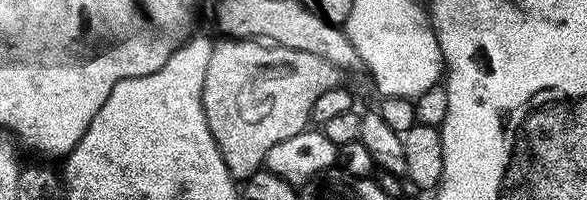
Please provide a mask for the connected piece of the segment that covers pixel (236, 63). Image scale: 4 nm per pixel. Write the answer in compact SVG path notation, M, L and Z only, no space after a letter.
M236 38L225 40L222 44L221 41L214 43L211 62L207 62L207 70L203 78L201 101L207 118L207 126L219 146L219 154L227 166L227 170L233 175L234 181L244 182L248 180L264 165L267 154L273 146L279 146L279 142L283 142L287 138L295 138L295 134L306 131L311 124L315 98L319 98L319 94L324 94L327 90L338 87L342 83L341 76L343 76L342 69L331 66L331 62L326 62L326 60L319 58L316 54L307 54L303 50L291 50L282 44L271 44L263 40L239 40Z

